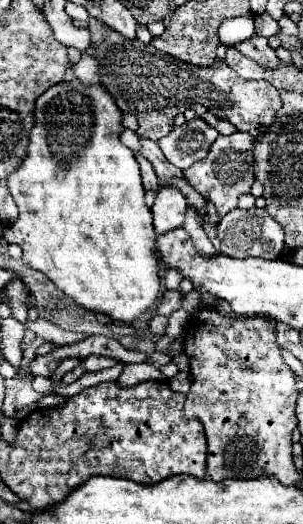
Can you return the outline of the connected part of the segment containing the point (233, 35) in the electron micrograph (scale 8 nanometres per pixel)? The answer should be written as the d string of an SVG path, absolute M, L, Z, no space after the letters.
M243 16L243 18L235 18L235 20L225 20L221 24L219 38L221 38L223 46L235 46L235 44L243 42L245 38L251 38L253 32L255 32L253 18Z

